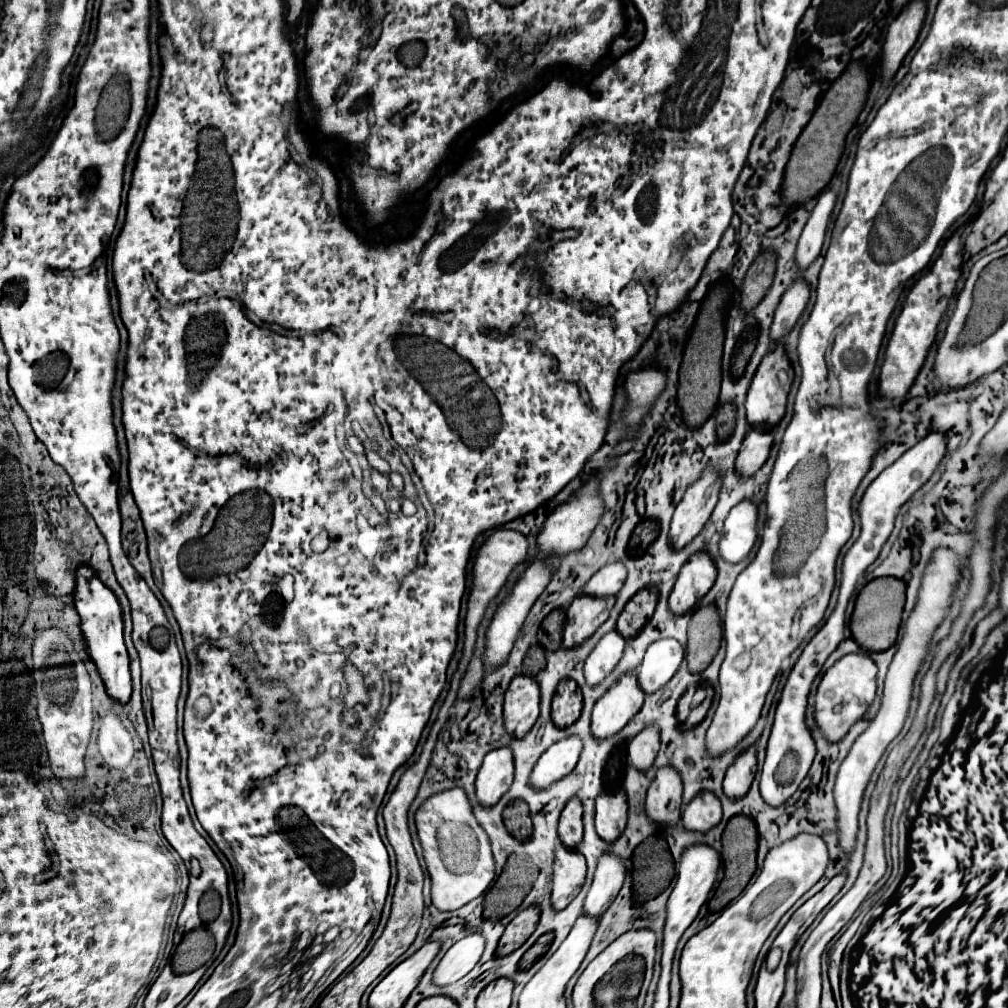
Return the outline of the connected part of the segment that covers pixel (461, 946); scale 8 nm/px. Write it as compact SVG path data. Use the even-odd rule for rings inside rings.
M477 933L467 935L465 939L451 945L443 955L443 959L439 961L437 969L433 971L433 985L445 987L465 977L479 961L483 947L485 947L485 939Z

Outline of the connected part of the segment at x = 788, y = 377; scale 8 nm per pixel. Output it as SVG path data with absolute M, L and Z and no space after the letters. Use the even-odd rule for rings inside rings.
M783 341L775 345L775 349L763 359L763 363L757 367L757 373L751 381L747 399L745 399L745 409L747 409L747 421L749 425L761 425L761 427L775 427L781 417L785 415L785 403L787 403L787 393L793 381L793 369L789 365L789 359L783 349Z

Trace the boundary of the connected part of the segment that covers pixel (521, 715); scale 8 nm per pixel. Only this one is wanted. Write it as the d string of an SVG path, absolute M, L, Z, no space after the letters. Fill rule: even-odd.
M517 675L507 693L503 705L505 729L509 735L521 739L531 731L539 717L539 687L537 681L525 675Z

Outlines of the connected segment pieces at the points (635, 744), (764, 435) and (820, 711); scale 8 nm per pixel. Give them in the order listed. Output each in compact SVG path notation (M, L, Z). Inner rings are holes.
M647 727L647 731L641 731L631 743L629 743L629 761L637 771L647 771L655 755L659 751L659 729L657 727Z
M755 427L747 431L735 461L735 471L741 479L755 475L757 469L767 461L771 443L773 443L773 437L769 431L757 431Z
M851 653L839 659L821 679L815 693L815 723L829 743L841 741L849 729L863 719L865 711L875 699L877 665L867 653Z

